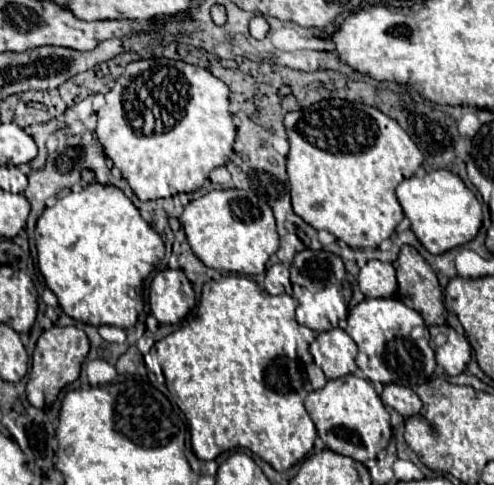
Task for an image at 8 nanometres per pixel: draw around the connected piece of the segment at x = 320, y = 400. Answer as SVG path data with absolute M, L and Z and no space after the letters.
M347 374L335 380L327 380L321 390L315 390L305 398L305 408L315 422L319 438L329 450L337 454L345 454L359 462L375 460L391 440L389 412L385 410L373 384L365 378Z

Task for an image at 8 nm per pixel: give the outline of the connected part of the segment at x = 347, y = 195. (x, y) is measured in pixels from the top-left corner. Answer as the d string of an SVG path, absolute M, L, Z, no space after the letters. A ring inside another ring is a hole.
M339 98L319 100L309 108L289 112L285 116L285 128L291 144L287 174L295 214L315 230L327 230L351 248L375 248L387 240L403 220L403 208L395 196L395 188L405 178L411 178L423 162L423 154L409 134L375 106Z

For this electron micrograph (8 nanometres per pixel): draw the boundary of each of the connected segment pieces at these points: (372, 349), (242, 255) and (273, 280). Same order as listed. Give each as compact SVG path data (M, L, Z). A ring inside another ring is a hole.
M365 298L349 312L347 322L349 318L351 324L347 326L347 334L359 346L357 366L363 370L365 378L381 384L401 382L409 388L431 378L435 370L435 356L429 346L429 330L413 308L393 298Z
M213 190L185 206L181 224L193 254L209 268L219 272L235 272L257 276L265 272L265 264L279 248L275 218L271 208L251 190Z
M281 262L279 264L273 264L267 274L265 274L265 282L263 282L263 288L269 292L269 294L291 294L291 282L289 282L289 270L287 266L283 266Z

